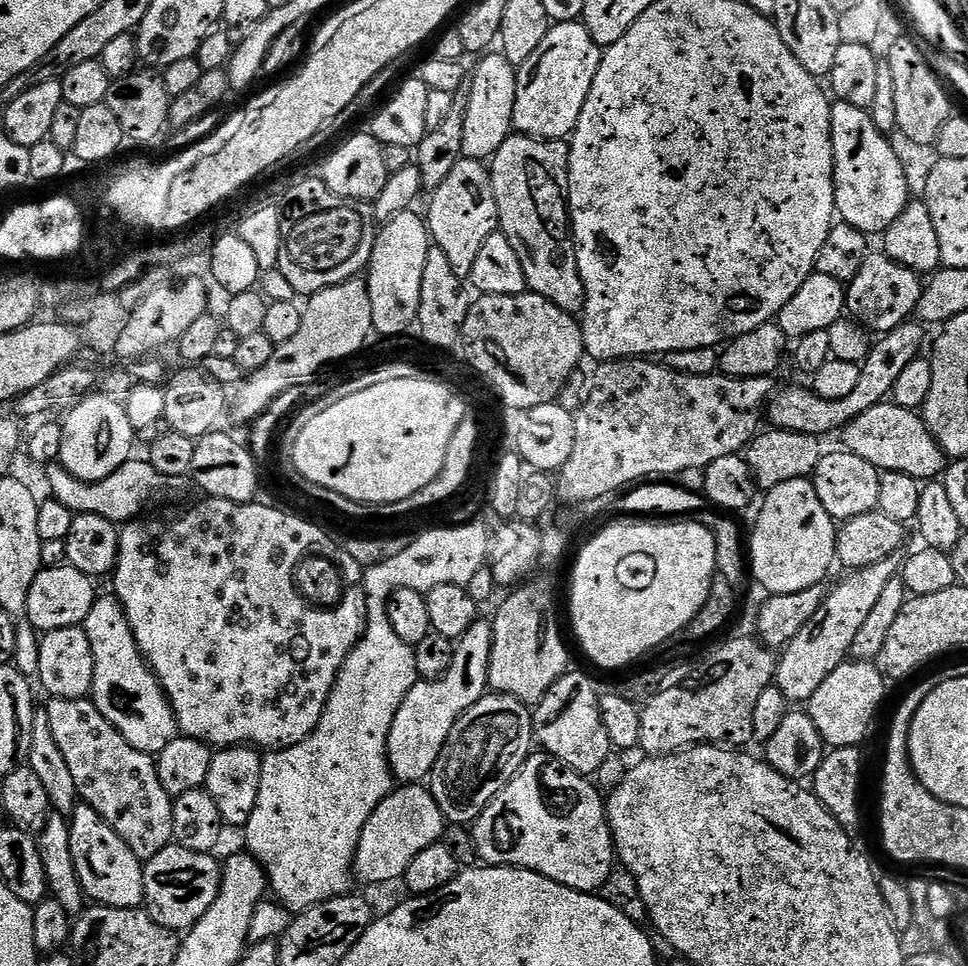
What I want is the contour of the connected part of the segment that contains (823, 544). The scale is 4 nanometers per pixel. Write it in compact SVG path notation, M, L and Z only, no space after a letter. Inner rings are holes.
M811 479L782 482L767 489L768 496L759 505L756 529L750 532L750 572L772 596L798 594L807 588L823 585L832 564L837 563L837 521L826 514Z

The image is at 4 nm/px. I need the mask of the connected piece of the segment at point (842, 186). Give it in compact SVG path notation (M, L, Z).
M836 100L832 105L830 126L839 219L865 234L883 234L890 226L894 226L894 218L898 218L898 214L902 214L910 202L901 156L895 153L891 139L878 130L867 108L850 106L850 102Z

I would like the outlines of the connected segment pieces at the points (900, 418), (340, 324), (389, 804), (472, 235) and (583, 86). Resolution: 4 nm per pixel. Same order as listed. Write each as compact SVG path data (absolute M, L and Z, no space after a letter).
M891 402L874 406L858 419L851 420L842 430L843 436L843 447L847 451L858 454L858 458L866 458L866 462L880 469L881 473L910 474L915 480L932 482L946 468L946 453L924 423L923 415Z
M353 278L335 284L332 288L311 293L309 300L312 301L304 308L298 334L294 334L290 342L279 345L274 358L270 358L262 370L247 373L237 386L236 401L233 404L231 401L230 408L236 411L238 419L257 420L287 388L307 385L307 380L319 368L326 367L331 360L344 360L354 355L367 342L368 336L373 335L367 279Z
M420 784L397 787L370 814L356 848L354 876L368 884L388 884L406 874L410 862L430 846L444 839L446 821L431 791Z
M461 158L458 166L450 170L446 182L432 193L432 201L426 211L426 223L431 243L446 254L454 274L471 277L474 262L490 234L498 231L498 202L494 202L494 186L491 171L481 161Z
M565 20L553 23L538 50L518 66L513 129L519 135L539 140L571 137L578 126L582 106L586 106L590 86L594 86L601 55L601 45L590 38L590 30L583 22Z

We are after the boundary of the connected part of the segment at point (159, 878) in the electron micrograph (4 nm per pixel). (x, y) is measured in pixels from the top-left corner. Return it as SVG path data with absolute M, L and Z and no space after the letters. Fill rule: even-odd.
M175 842L166 850L154 854L144 864L144 899L146 908L156 924L177 934L184 934L204 917L206 910L214 906L214 898L220 893L222 864L215 855L186 850Z

